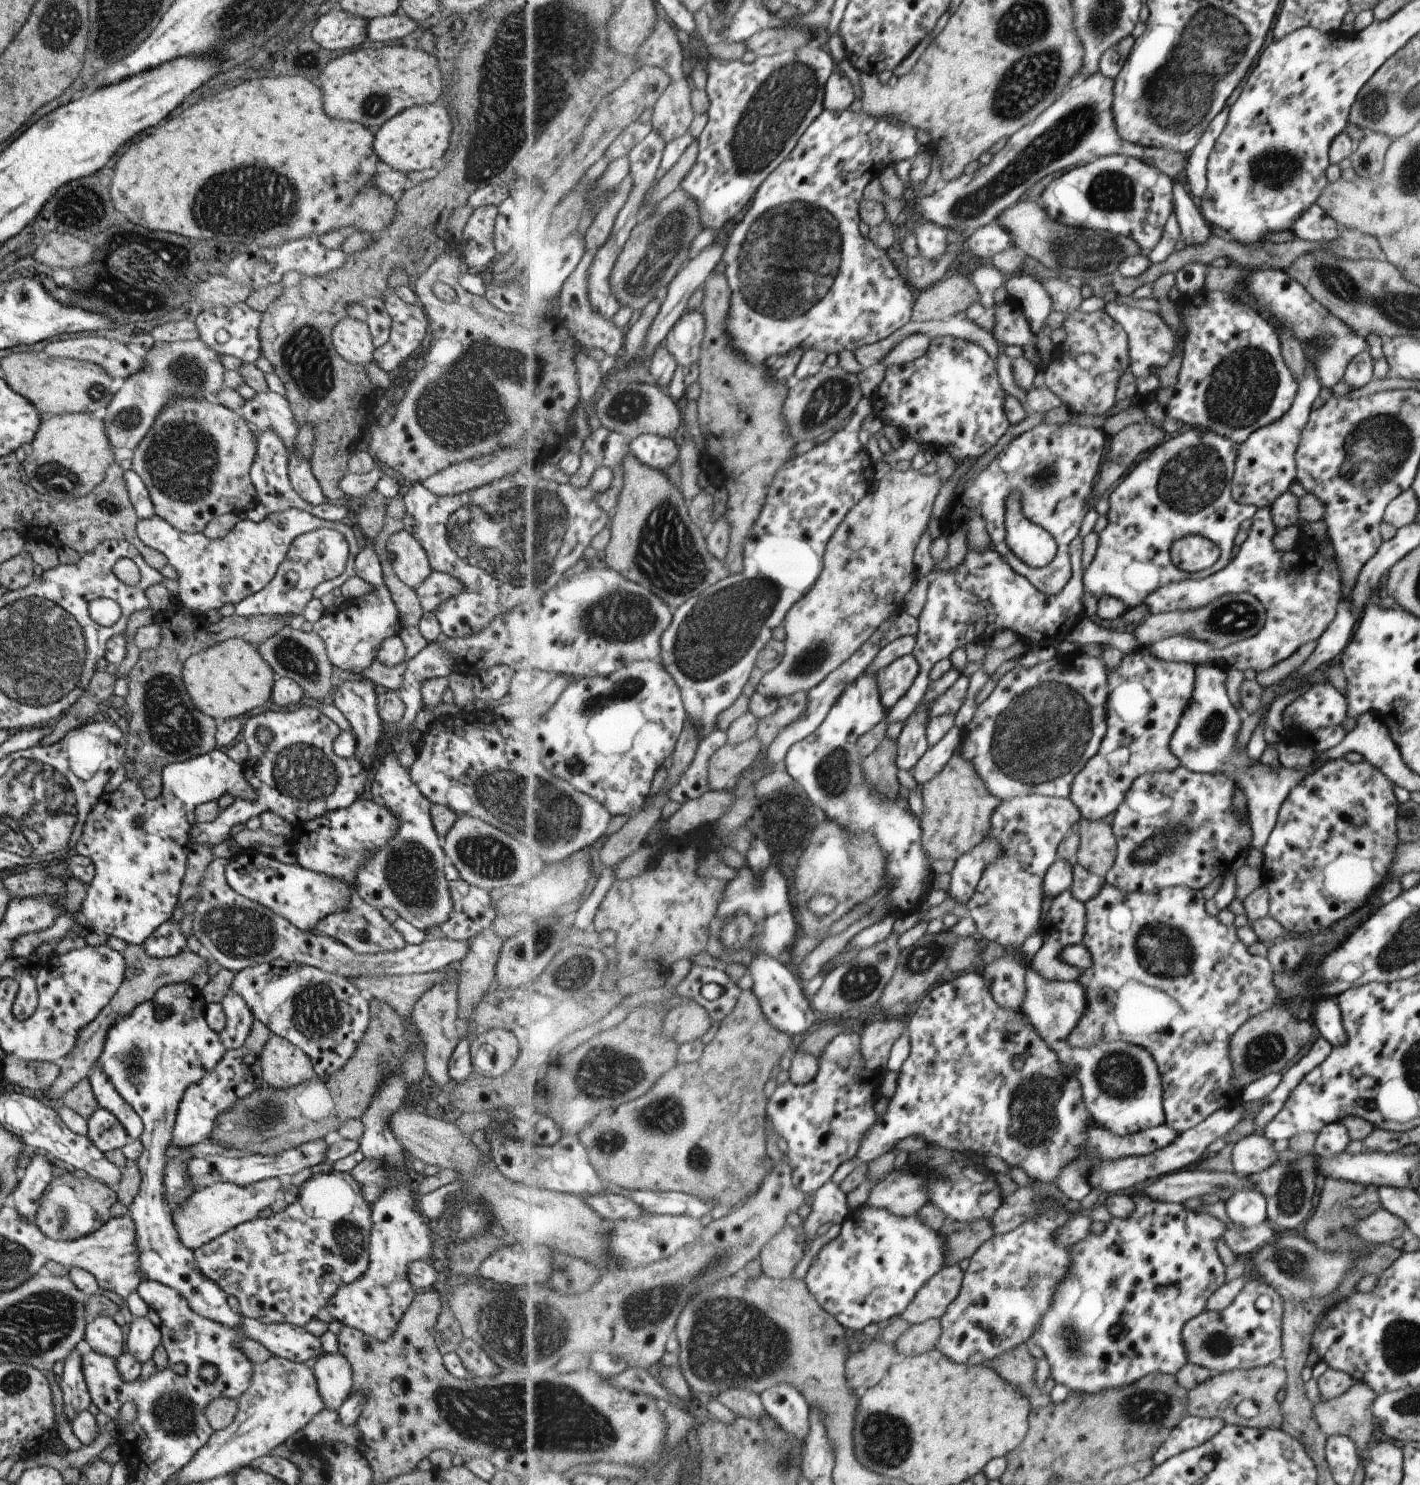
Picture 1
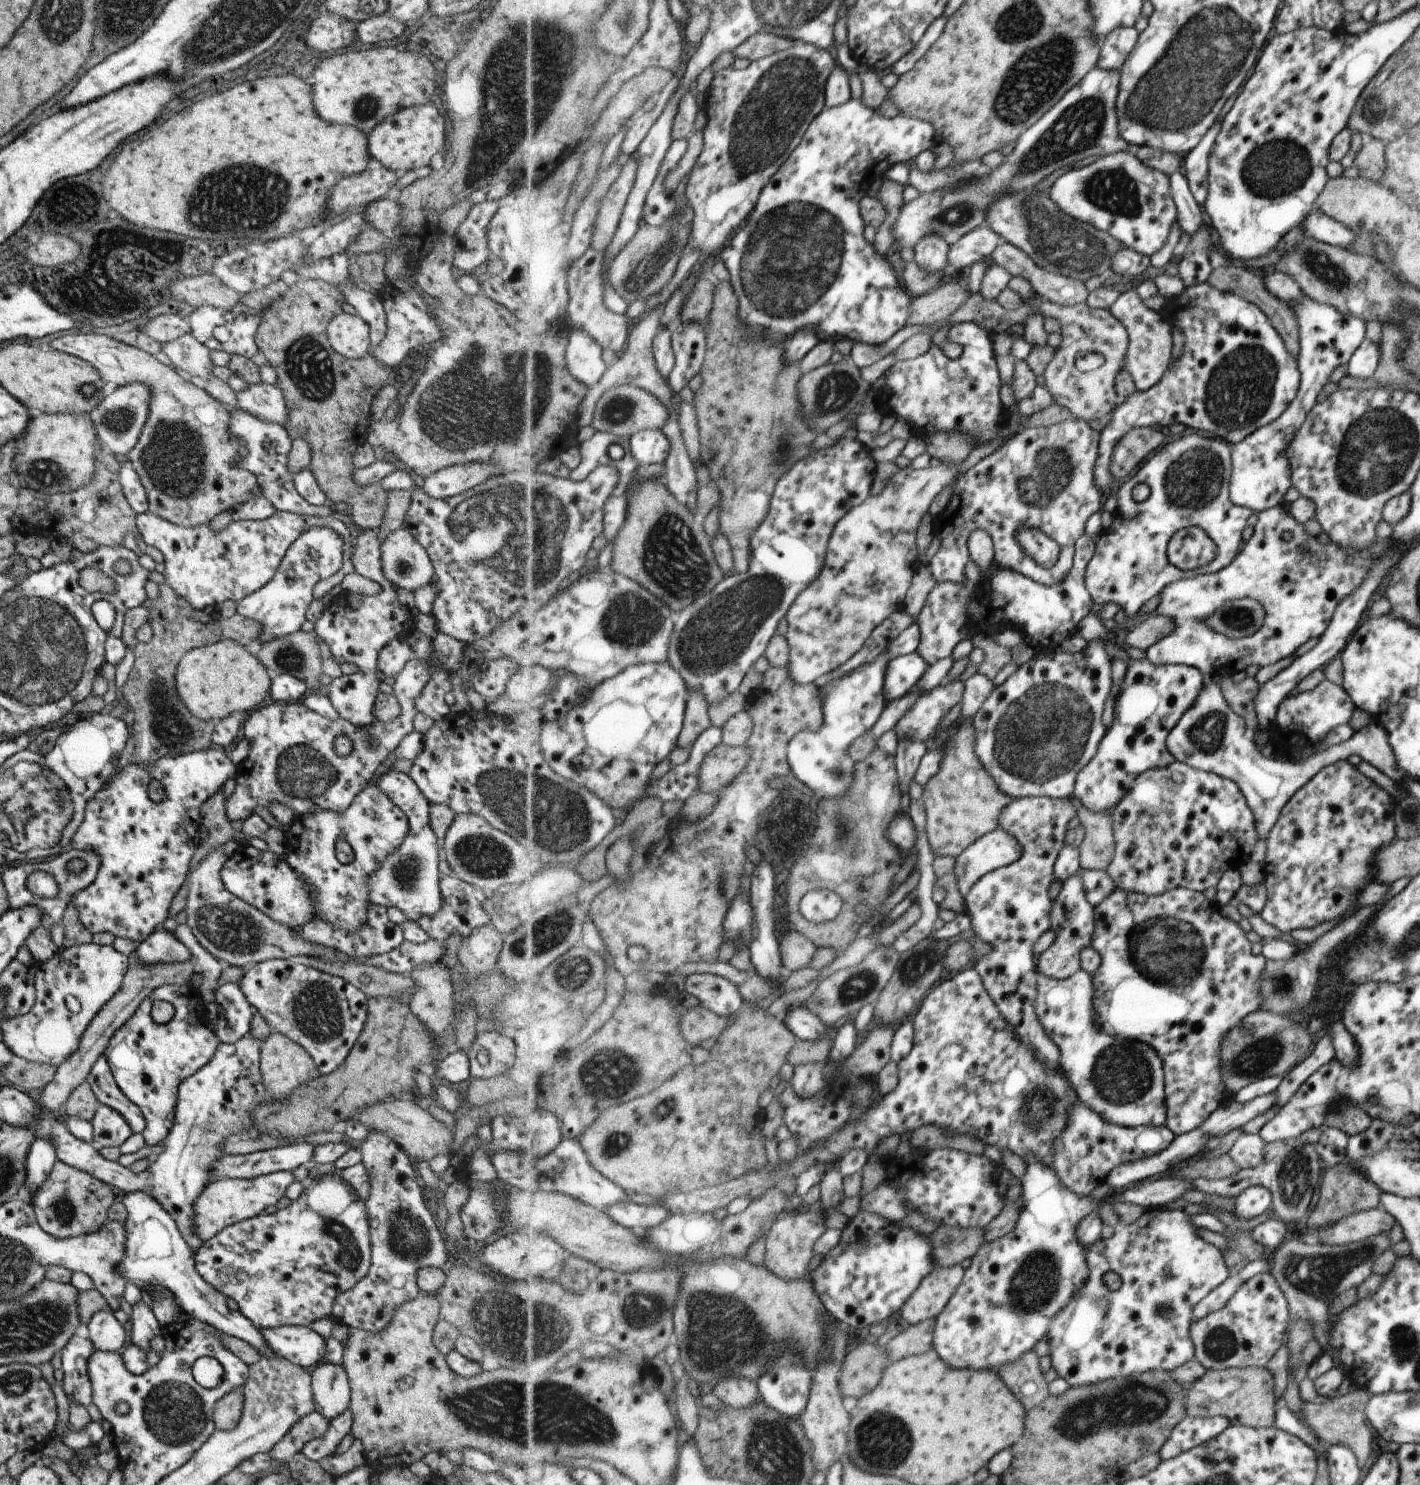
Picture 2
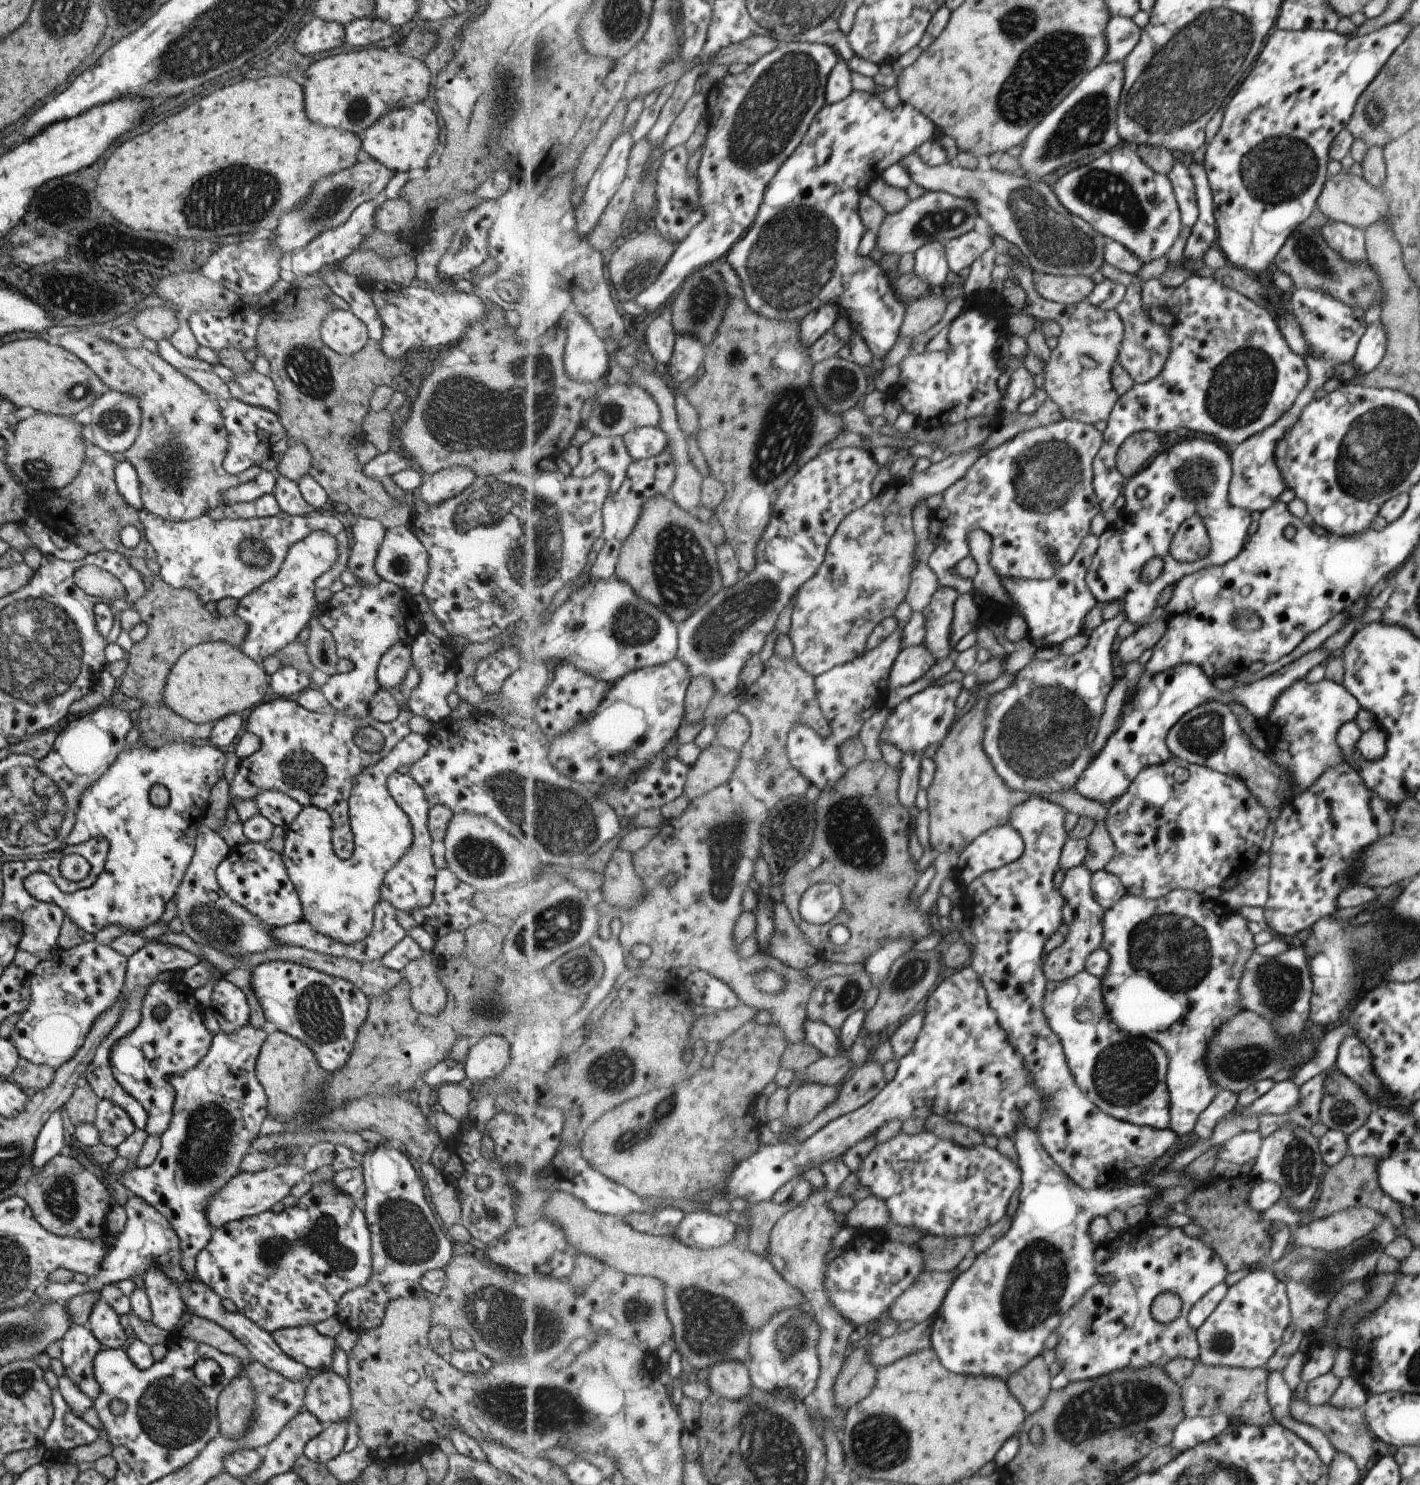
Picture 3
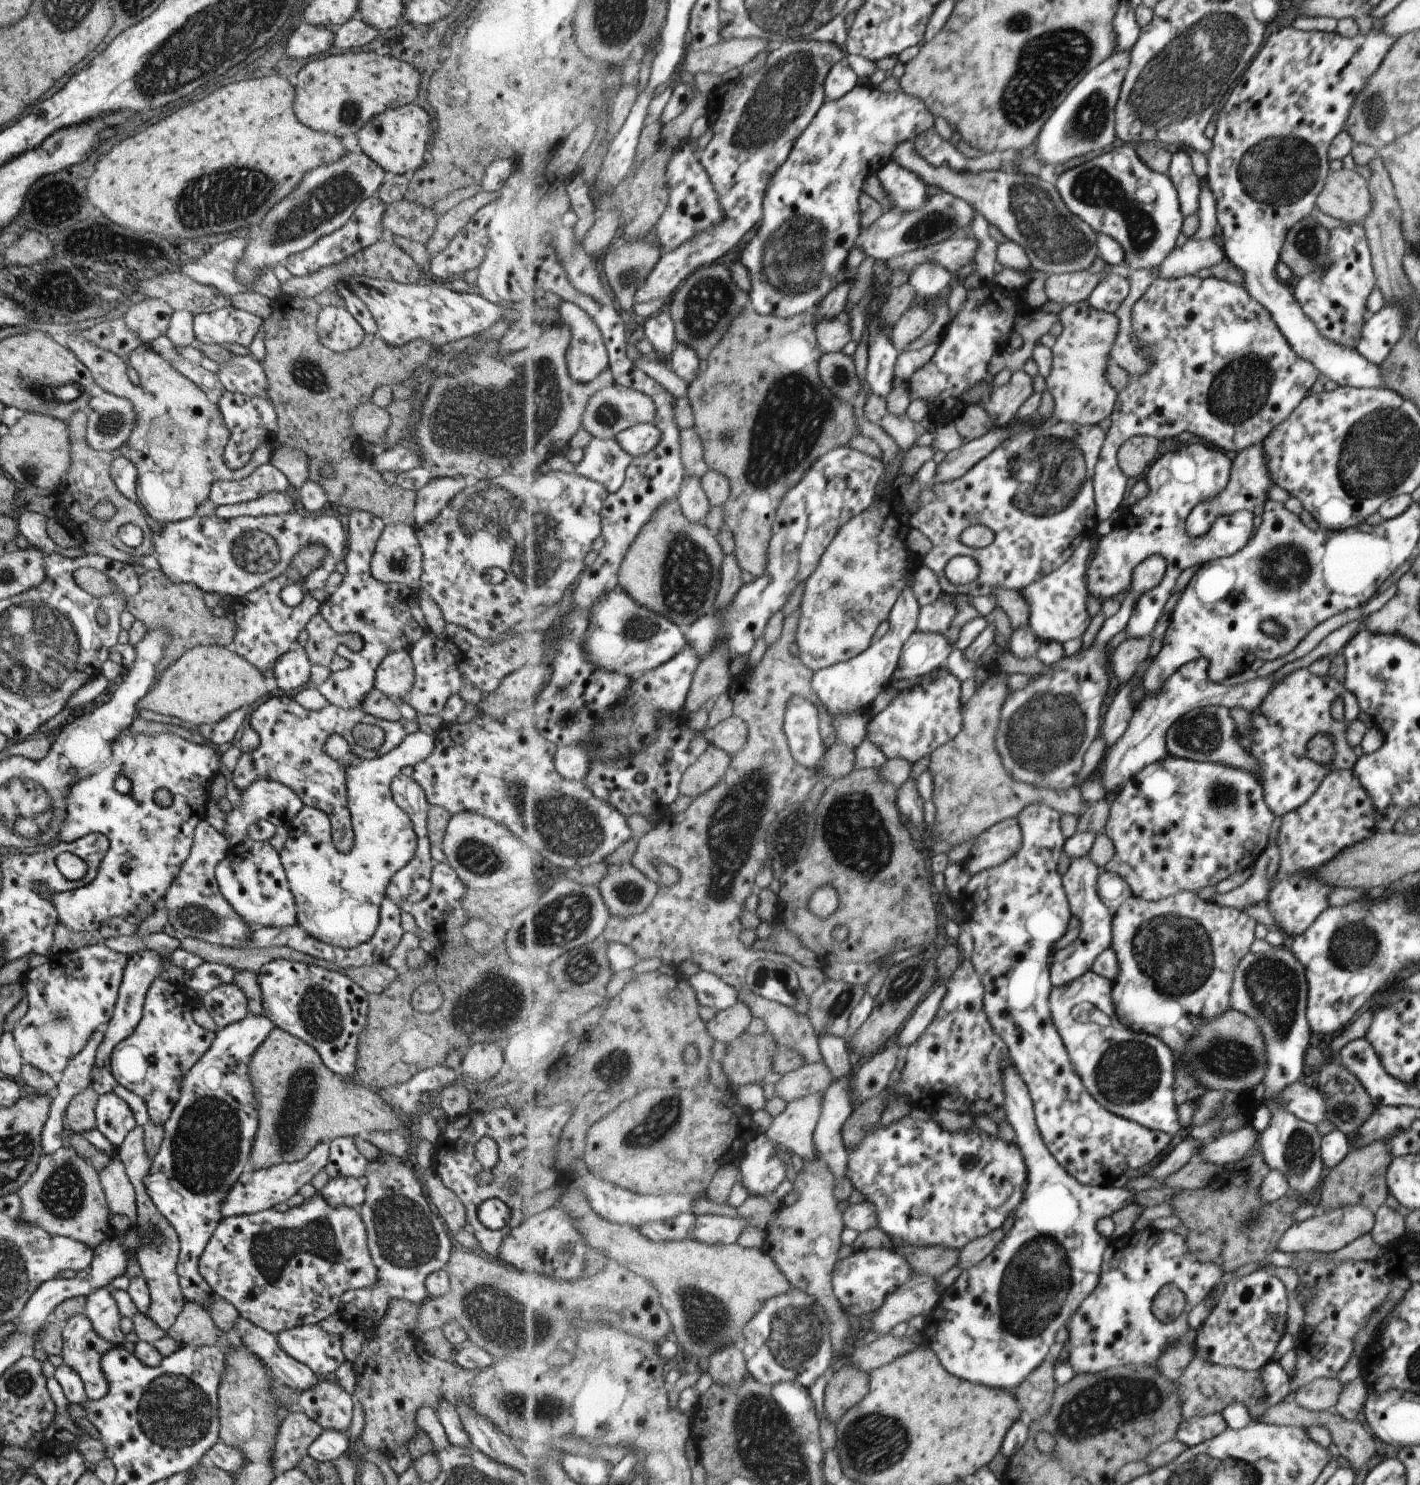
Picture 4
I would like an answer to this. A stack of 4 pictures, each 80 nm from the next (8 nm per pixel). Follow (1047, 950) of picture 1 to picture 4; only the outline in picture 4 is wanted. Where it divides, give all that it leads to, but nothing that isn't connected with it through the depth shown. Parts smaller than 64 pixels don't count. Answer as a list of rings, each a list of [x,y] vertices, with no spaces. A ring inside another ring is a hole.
[[[1089,855],[1070,863],[1064,874],[1064,889],[1070,902],[1070,911],[1080,924],[1078,937],[1064,949],[1053,952],[1051,956],[1051,973],[1054,987],[1062,987],[1072,983],[1092,970],[1093,963],[1113,942],[1113,911],[1101,900],[1098,891],[1098,878],[1101,869]]]

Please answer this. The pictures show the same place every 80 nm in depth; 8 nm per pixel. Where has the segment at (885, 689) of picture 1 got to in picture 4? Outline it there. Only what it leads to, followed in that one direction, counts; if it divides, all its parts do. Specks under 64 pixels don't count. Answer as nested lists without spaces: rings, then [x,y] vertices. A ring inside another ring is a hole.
[[[915,631],[905,643],[894,678],[921,678],[947,668],[951,648],[950,640],[944,634]]]

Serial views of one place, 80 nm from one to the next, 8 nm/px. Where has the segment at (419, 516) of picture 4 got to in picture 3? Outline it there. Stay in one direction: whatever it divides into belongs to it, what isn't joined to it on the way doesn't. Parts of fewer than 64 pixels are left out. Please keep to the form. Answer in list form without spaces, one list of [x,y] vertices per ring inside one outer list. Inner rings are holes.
[[[452,466],[425,476],[417,491],[427,504],[436,505],[465,490],[476,477],[469,467]]]

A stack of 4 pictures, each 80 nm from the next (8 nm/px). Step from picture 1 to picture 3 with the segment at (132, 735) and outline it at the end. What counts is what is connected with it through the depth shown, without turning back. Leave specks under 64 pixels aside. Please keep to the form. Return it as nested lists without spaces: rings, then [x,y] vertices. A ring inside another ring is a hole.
[[[153,574],[151,588],[141,595],[132,606],[148,628],[143,640],[133,643],[128,656],[128,664],[120,676],[119,691],[123,697],[136,698],[141,702],[136,726],[138,736],[146,747],[153,750],[167,743],[193,745],[208,743],[210,730],[214,722],[195,724],[175,714],[163,701],[162,690],[166,676],[173,663],[188,648],[201,643],[223,641],[240,647],[246,635],[247,625],[237,615],[222,617],[209,613],[197,595],[187,589],[174,589],[165,584],[161,577]]]

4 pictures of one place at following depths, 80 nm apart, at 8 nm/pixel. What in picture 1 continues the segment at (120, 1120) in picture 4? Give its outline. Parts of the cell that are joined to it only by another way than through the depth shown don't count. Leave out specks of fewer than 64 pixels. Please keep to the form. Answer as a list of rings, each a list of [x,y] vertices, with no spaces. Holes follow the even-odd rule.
[[[98,1107],[86,1119],[87,1136],[86,1138],[98,1148],[101,1153],[109,1150],[121,1149],[130,1142],[125,1128],[121,1122],[111,1112]]]

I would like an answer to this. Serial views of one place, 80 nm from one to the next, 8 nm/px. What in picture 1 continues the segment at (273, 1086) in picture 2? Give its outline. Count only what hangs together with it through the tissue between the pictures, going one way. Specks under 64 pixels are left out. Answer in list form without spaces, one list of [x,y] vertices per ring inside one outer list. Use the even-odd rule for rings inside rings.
[[[271,1034],[258,1056],[263,1085],[269,1088],[287,1090],[316,1076],[311,1060],[285,1038]]]

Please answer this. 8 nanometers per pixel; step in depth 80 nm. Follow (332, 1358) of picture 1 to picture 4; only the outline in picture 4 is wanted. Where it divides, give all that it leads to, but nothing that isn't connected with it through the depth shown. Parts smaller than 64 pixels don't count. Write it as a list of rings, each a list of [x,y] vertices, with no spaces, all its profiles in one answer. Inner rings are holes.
[[[332,1377],[318,1378],[316,1385],[302,1390],[297,1398],[300,1410],[322,1429],[345,1432],[351,1420],[348,1392]]]

